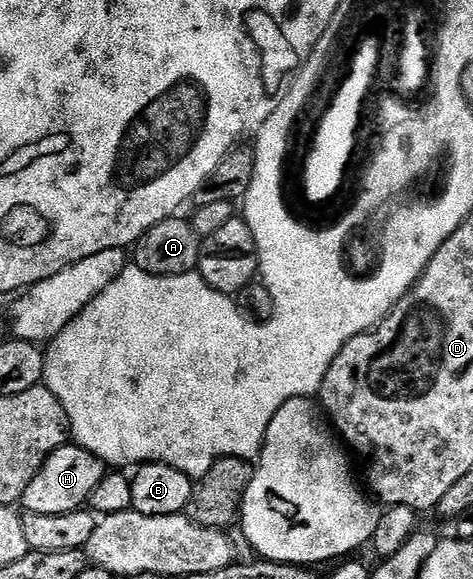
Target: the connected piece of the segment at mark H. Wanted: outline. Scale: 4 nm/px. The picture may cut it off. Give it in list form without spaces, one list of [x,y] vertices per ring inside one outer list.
[[[67,442],[48,457],[36,478],[28,482],[28,490],[24,490],[20,501],[21,507],[32,514],[68,514],[85,509],[90,503],[90,495],[96,486],[100,486],[103,475],[102,461],[77,444]]]

